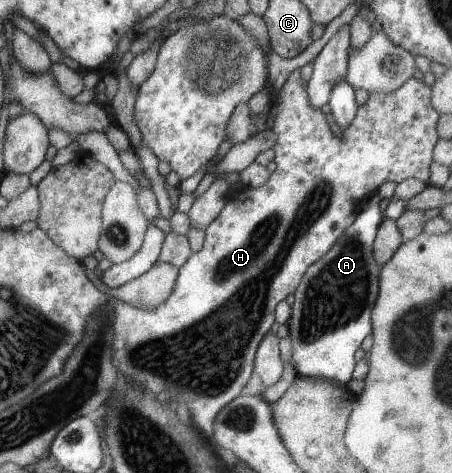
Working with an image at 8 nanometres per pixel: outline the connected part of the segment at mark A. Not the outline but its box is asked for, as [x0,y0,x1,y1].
[288,194,383,385]

